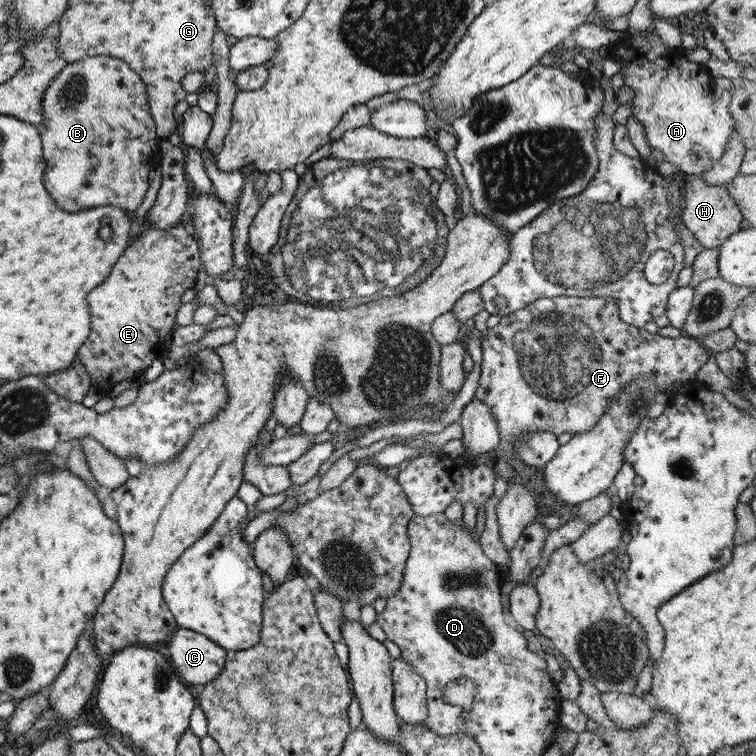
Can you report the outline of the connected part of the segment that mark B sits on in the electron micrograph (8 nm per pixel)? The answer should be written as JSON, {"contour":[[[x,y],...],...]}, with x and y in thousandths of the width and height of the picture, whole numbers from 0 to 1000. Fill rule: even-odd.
{"contour":[[[118,74],[89,83],[56,127],[57,246],[86,280],[152,272],[177,279],[194,253],[194,228],[212,209],[193,114],[159,77]]]}

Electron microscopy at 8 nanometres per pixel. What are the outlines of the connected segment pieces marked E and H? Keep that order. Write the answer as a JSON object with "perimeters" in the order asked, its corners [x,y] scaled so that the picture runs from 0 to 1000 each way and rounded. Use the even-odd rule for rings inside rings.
{"perimeters":[[[[230,299],[226,302],[221,302],[221,304],[194,304],[187,303],[183,308],[180,308],[179,315],[176,315],[173,323],[165,328],[163,332],[163,337],[157,339],[157,343],[152,345],[152,351],[147,353],[144,362],[139,366],[139,370],[122,381],[114,392],[115,402],[118,403],[119,419],[118,419],[118,443],[110,451],[110,455],[102,462],[101,474],[104,475],[112,489],[118,493],[119,497],[119,508],[126,511],[128,509],[134,513],[134,503],[136,503],[135,495],[140,495],[140,504],[144,508],[155,508],[159,503],[165,500],[172,500],[173,497],[179,497],[179,495],[187,495],[190,489],[202,479],[204,476],[214,478],[217,474],[221,474],[221,468],[224,466],[225,450],[226,446],[224,440],[229,438],[231,431],[231,413],[234,413],[234,407],[241,402],[239,390],[245,384],[253,382],[257,378],[261,358],[263,354],[263,328],[261,328],[262,320],[253,312],[246,300]]],[[[918,233],[905,237],[899,253],[903,254],[905,269],[905,274],[901,275],[901,294],[930,329],[951,327],[964,312],[979,304],[980,280],[964,262],[959,245],[935,246],[930,237]]]]}

